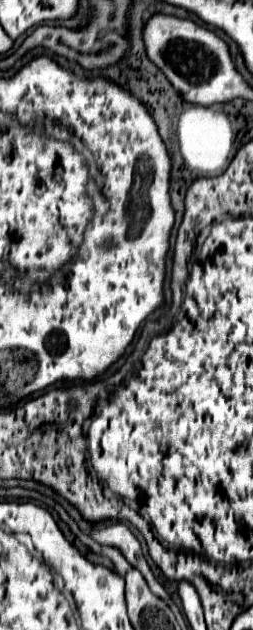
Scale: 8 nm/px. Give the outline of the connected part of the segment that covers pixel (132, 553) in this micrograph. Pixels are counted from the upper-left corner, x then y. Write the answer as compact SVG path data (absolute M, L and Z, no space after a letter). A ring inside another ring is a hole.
M113 523L113 525L107 525L107 527L91 527L89 535L97 541L97 543L103 543L103 545L111 545L111 547L117 547L123 551L123 555L127 557L127 561L133 565L133 567L139 567L143 577L147 579L149 583L149 589L161 597L161 593L165 591L161 587L161 583L155 579L155 575L151 573L145 557L143 557L143 551L139 553L141 545L137 541L137 537L129 531L129 527L125 523Z

